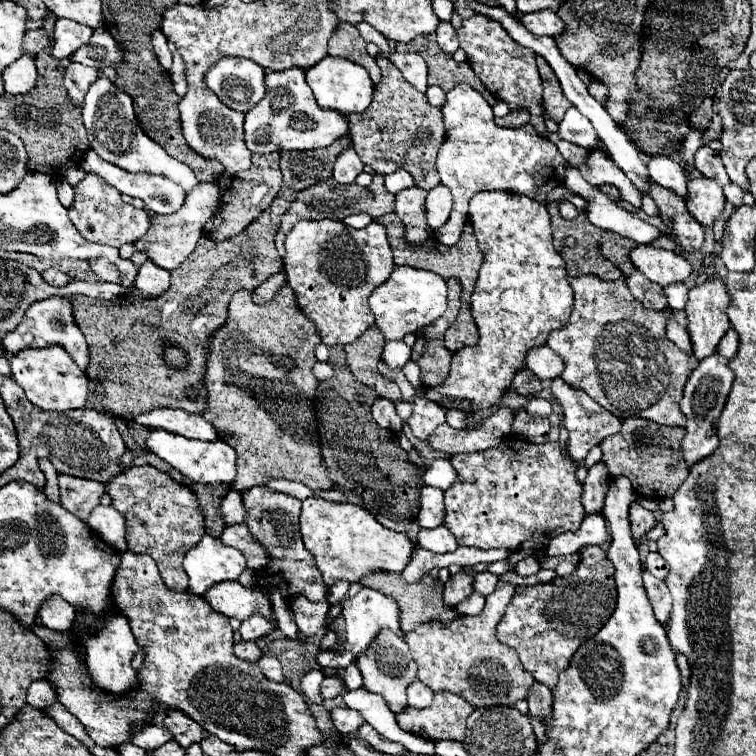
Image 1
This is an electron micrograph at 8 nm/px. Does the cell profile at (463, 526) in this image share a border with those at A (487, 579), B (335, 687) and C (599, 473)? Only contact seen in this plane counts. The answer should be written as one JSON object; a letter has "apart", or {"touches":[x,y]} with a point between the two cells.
{"A":"apart","B":"apart","C":{"touches":[581,500]}}

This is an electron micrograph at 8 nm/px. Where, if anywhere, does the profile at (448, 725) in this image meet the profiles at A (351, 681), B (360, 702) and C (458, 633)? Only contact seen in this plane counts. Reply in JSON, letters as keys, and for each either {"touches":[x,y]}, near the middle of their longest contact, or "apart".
{"A":"apart","B":{"touches":[410,733]},"C":{"touches":[457,695]}}

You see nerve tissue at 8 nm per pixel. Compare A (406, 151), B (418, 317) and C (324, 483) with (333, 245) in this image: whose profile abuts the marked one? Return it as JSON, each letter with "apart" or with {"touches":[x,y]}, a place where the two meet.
{"A":"apart","B":{"touches":[371,294]},"C":{"touches":[302,312]}}

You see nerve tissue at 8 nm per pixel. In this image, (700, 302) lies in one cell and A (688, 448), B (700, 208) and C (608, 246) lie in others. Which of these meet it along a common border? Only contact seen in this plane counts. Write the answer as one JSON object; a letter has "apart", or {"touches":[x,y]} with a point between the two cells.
{"A":{"touches":[705,357]},"B":"apart","C":"apart"}

